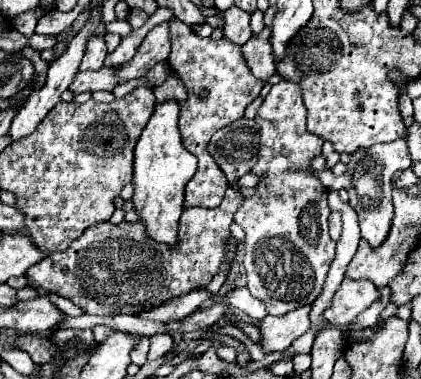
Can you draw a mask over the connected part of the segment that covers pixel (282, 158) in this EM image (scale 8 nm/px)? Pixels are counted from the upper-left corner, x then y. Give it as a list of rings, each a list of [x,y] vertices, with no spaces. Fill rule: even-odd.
[[[289,80],[271,86],[255,124],[261,134],[259,162],[253,174],[261,174],[255,196],[243,202],[233,220],[245,230],[245,272],[247,288],[265,302],[267,314],[281,316],[303,304],[313,304],[321,294],[329,266],[335,258],[335,242],[329,236],[327,190],[309,176],[311,158],[321,154],[323,140],[307,130],[301,88]]]

